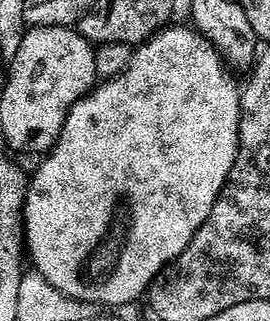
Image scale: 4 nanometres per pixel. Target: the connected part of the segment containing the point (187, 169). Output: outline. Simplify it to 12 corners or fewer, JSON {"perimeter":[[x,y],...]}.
{"perimeter":[[171,23],[68,111],[24,249],[137,302],[238,157],[239,86]]}

